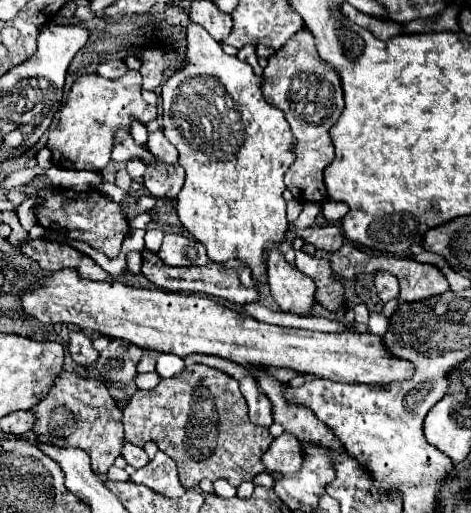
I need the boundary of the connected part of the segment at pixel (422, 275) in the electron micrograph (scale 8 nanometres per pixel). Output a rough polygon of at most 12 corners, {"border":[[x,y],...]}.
{"border":[[368,257],[366,273],[386,270],[400,281],[400,301],[424,301],[448,291],[428,263]]}

